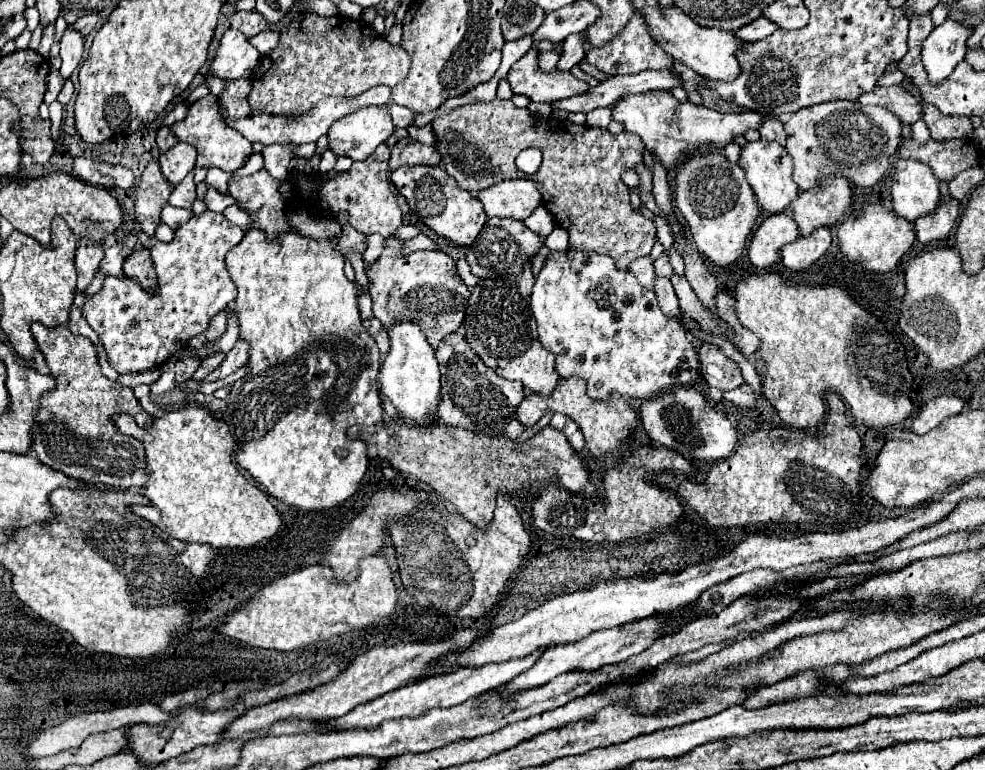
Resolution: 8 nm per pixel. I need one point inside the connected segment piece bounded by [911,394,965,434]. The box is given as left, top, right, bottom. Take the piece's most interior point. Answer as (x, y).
(937, 409)

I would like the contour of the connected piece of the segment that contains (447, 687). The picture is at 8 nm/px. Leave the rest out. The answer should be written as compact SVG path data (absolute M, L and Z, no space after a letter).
M541 648L541 650L535 650L533 654L525 656L525 658L517 658L517 660L507 660L507 662L501 662L501 664L485 664L485 666L479 666L479 668L457 668L457 670L451 670L451 672L439 672L435 676L429 676L421 682L415 682L415 684L409 684L409 686L403 686L403 688L397 688L395 692L389 692L385 694L383 698L377 698L373 702L367 702L363 706L357 706L353 708L347 716L343 718L337 718L337 720L329 720L325 726L329 730L343 730L343 728L375 728L375 724L381 724L383 720L391 720L391 718L407 718L407 716L421 716L423 712L431 710L431 708L451 708L451 706L457 706L457 704L463 704L465 700L469 698L475 698L475 696L481 696L483 692L489 692L489 690L495 690L499 688L501 684L507 684L511 682L515 676L519 676L521 672L529 670L539 658L541 654L545 652L547 648Z

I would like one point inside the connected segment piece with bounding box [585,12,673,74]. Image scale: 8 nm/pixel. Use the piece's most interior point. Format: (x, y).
(633, 50)

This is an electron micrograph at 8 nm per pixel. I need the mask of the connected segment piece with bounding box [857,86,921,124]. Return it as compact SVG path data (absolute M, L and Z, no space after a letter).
M875 86L871 92L859 96L859 104L871 104L871 106L883 106L905 124L915 124L921 120L921 102L911 96L901 86Z

